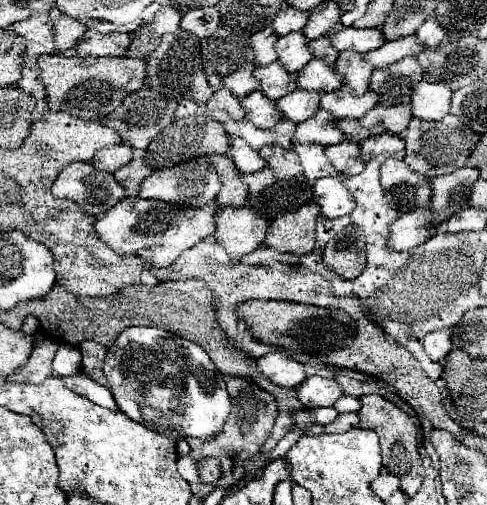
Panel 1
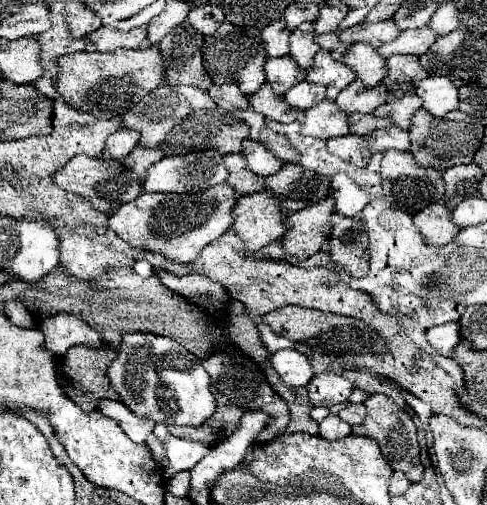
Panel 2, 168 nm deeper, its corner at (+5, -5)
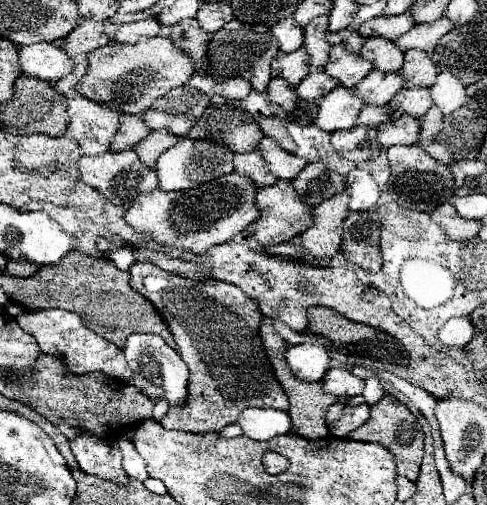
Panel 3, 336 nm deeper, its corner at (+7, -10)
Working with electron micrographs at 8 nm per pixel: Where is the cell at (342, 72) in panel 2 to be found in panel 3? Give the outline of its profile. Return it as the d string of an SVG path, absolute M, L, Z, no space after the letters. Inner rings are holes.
M335 45L331 49L329 61L325 65L325 71L339 79L341 85L353 89L371 69L369 69L369 61L361 59L357 53L347 51L343 45Z

